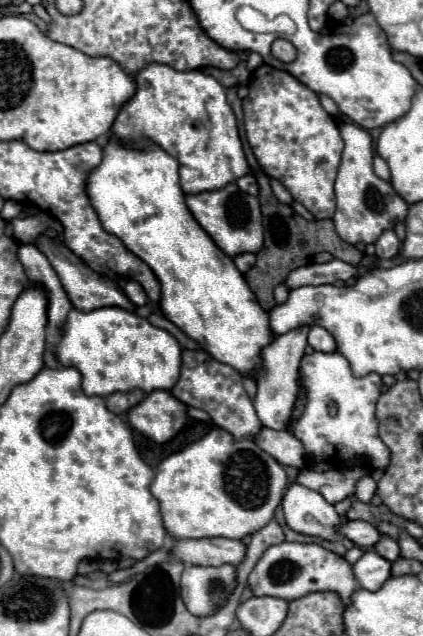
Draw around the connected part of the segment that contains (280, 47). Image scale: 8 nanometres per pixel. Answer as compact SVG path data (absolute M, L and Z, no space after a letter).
M276 39L272 43L272 55L284 63L288 61L294 61L296 59L297 51L293 44L286 39Z

